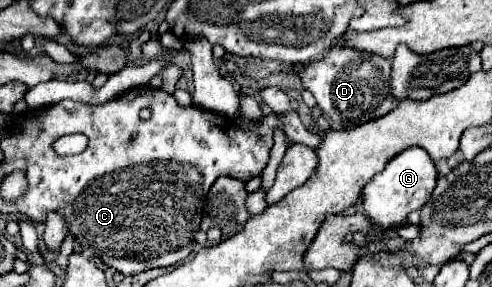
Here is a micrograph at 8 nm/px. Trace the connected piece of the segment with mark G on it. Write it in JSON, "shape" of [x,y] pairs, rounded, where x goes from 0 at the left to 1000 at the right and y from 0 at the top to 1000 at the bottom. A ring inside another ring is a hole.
{"shape":[[[835,512],[815,526],[811,540],[803,540],[774,603],[766,603],[738,659],[734,672],[734,742],[754,770],[754,805],[738,812],[746,840],[758,840],[770,826],[774,805],[787,798],[803,798],[815,791],[827,770],[827,749],[835,735],[856,728],[880,659],[884,659],[884,631],[888,631],[888,596],[880,575],[880,554],[872,554],[868,526],[856,512]]]}

